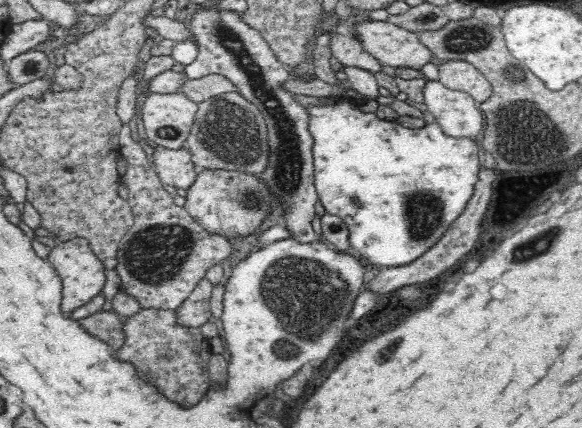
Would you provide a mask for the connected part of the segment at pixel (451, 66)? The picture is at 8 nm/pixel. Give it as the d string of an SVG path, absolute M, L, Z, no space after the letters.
M446 60L438 65L438 70L445 87L463 91L479 104L492 94L491 82L468 61Z

